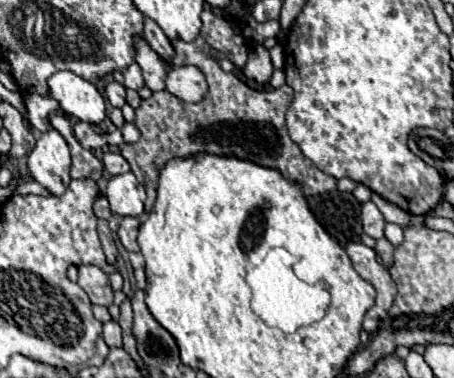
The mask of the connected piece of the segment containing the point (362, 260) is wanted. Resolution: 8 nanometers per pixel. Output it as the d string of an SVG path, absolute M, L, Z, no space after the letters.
M352 242L346 246L346 252L354 264L354 270L364 280L368 280L378 292L374 306L364 316L364 330L374 332L378 328L380 318L384 318L388 308L392 306L392 300L396 296L396 284L392 282L388 270L376 260L376 252L372 248L368 248L360 242Z

